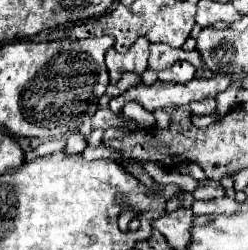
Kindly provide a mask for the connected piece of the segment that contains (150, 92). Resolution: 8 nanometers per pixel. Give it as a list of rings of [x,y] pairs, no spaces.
[[[212,77],[212,79],[192,79],[190,83],[178,85],[178,83],[162,83],[156,81],[152,85],[132,85],[118,97],[110,101],[110,111],[112,113],[122,113],[122,107],[128,101],[136,101],[142,105],[146,111],[154,113],[156,109],[166,109],[172,111],[176,107],[182,107],[186,103],[204,99],[204,97],[216,97],[220,91],[224,91],[230,85],[228,77]]]

